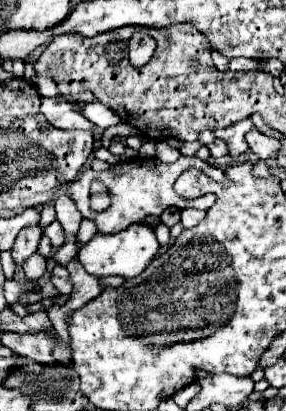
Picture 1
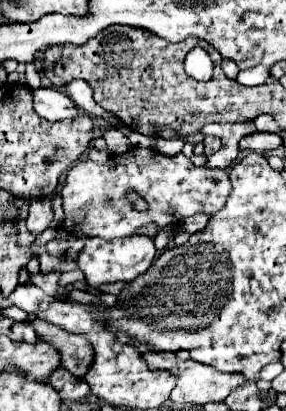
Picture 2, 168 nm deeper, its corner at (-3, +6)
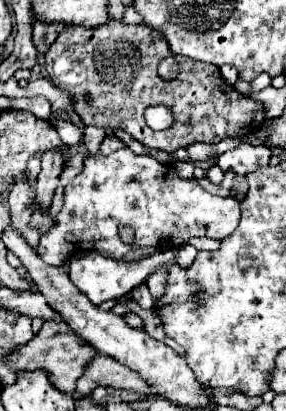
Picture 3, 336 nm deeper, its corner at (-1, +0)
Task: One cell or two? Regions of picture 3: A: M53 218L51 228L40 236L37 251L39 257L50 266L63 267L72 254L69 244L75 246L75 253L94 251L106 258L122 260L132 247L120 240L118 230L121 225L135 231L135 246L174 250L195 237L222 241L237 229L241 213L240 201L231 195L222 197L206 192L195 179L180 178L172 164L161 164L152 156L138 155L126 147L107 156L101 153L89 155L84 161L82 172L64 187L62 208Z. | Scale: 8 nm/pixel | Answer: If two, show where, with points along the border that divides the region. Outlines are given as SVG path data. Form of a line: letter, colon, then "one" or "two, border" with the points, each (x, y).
A: one

